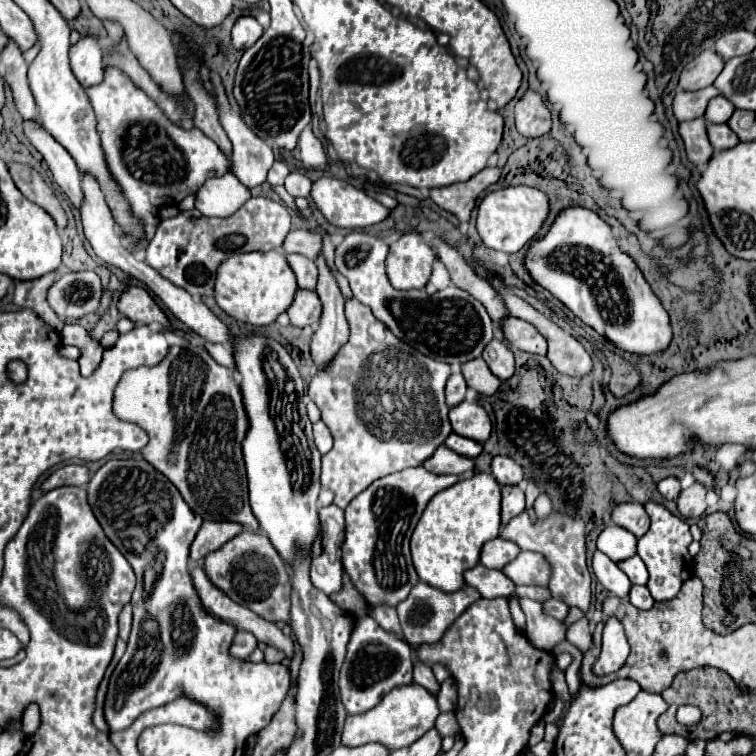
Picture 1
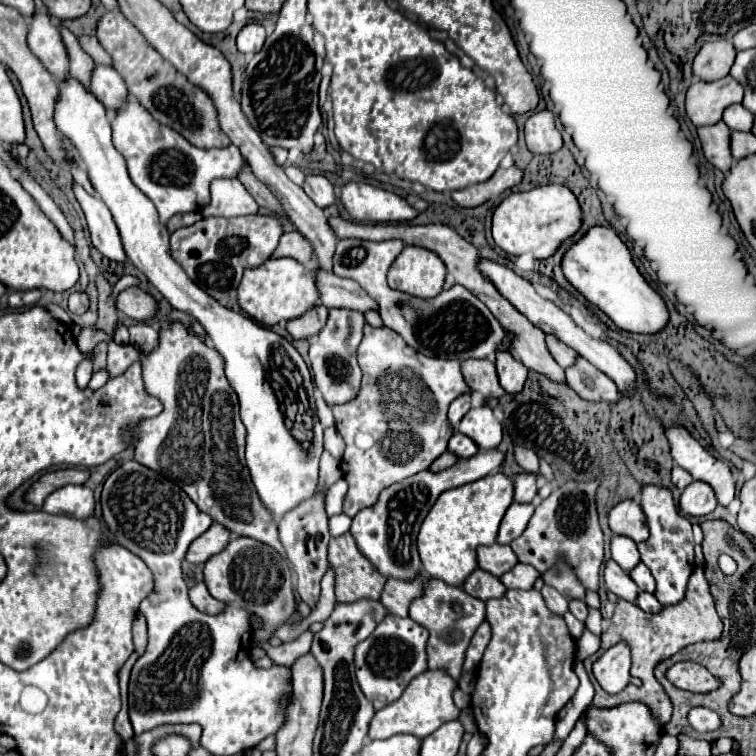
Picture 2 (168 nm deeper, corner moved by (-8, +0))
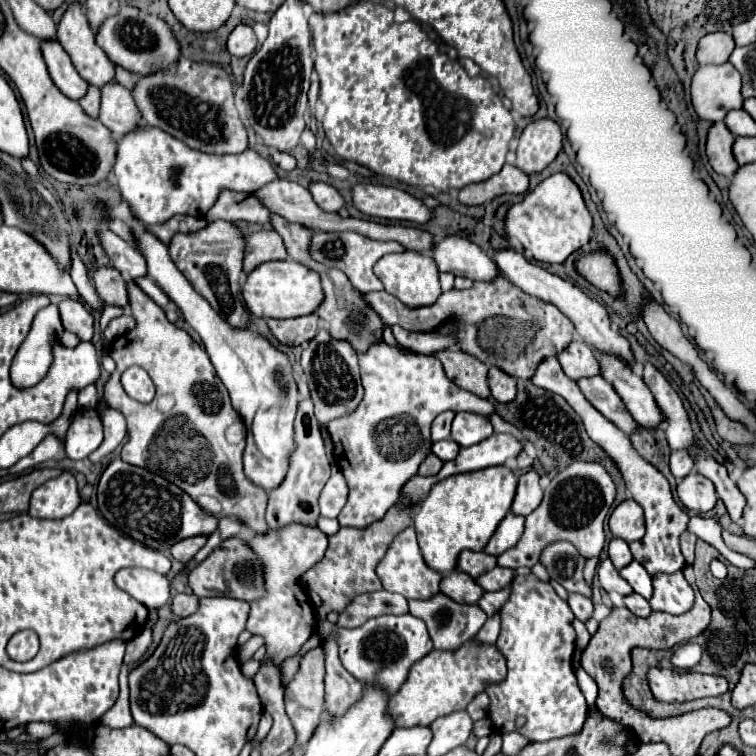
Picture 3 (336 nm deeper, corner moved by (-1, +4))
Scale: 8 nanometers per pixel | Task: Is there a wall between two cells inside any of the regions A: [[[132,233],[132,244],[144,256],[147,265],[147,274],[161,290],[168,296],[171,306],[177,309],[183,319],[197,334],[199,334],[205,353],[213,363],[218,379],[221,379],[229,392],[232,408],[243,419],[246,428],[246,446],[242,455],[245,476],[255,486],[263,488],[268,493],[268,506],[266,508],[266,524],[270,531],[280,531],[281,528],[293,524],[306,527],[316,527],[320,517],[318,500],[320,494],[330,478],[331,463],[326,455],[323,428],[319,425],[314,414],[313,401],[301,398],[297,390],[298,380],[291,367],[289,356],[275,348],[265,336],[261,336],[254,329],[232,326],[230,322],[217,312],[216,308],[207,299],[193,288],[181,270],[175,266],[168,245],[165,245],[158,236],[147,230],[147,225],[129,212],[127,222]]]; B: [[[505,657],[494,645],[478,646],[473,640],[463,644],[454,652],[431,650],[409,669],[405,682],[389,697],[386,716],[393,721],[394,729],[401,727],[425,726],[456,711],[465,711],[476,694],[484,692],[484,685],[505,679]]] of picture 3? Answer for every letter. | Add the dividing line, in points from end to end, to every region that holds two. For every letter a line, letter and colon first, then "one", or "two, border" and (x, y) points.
A: two, border (301, 398), (293, 425), (296, 446), (288, 470), (282, 482), (268, 493)
B: one

